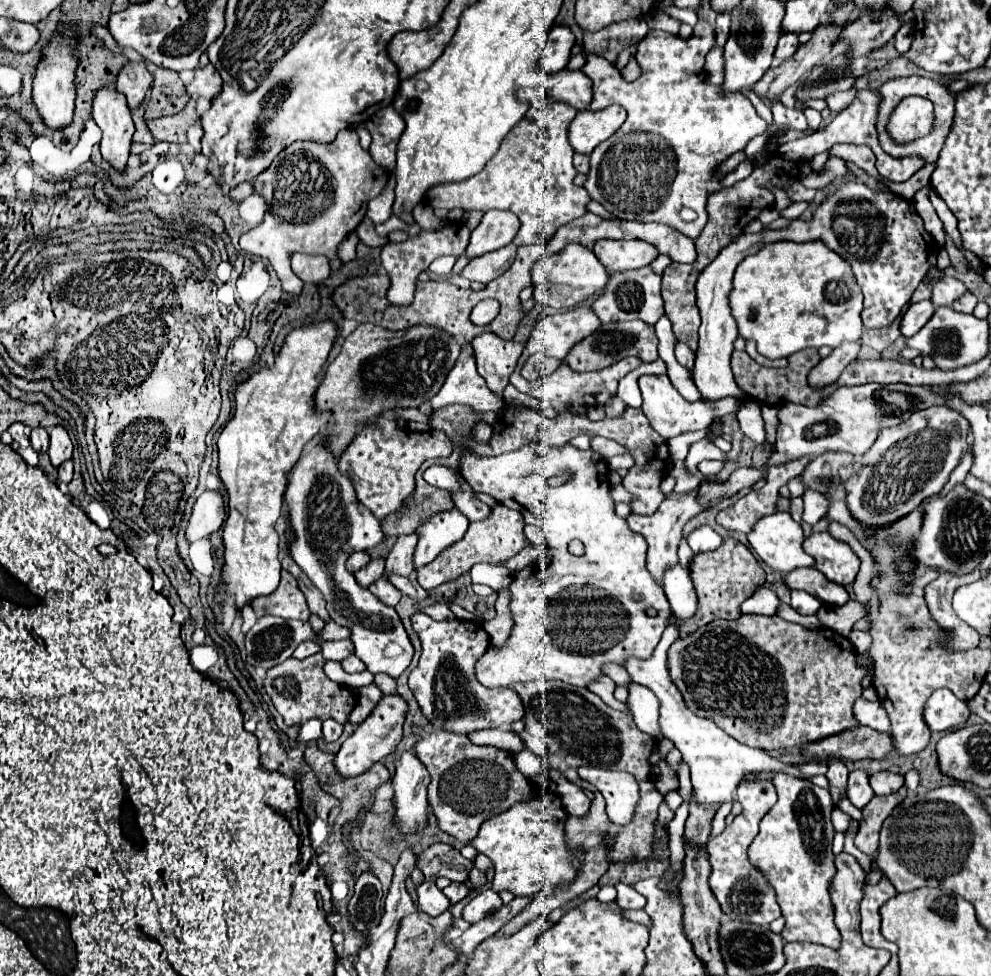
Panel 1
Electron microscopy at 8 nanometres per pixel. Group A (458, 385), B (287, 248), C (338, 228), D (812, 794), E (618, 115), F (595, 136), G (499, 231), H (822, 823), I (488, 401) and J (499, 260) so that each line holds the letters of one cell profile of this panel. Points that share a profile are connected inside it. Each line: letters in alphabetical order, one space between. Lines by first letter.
A I
B C
D H
E F
G
J

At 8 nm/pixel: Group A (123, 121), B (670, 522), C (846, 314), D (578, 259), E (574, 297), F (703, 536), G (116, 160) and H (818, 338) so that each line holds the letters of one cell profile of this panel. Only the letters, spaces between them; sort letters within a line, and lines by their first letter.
A G
B
C H
D E
F

